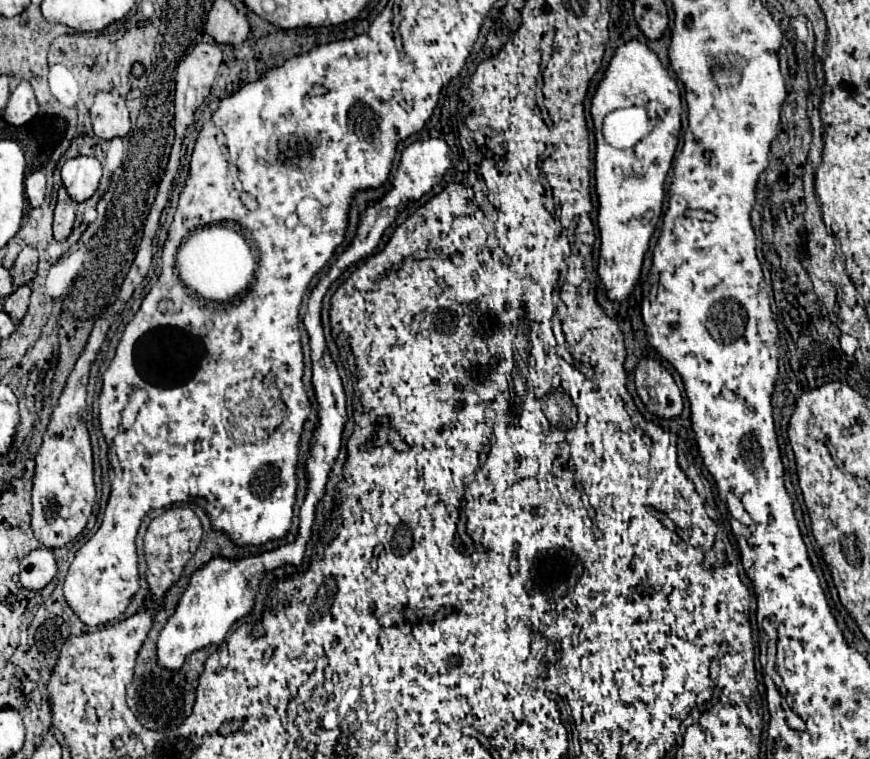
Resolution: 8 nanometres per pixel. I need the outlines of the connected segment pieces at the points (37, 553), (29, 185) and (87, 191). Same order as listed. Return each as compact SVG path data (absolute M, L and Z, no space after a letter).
M37 548L21 560L19 582L23 588L37 592L53 580L55 572L57 572L57 564L53 558L53 550Z
M33 172L25 178L25 194L31 206L41 206L45 200L45 174Z
M77 156L65 160L61 168L61 180L71 200L85 202L91 198L101 180L101 164L95 156Z

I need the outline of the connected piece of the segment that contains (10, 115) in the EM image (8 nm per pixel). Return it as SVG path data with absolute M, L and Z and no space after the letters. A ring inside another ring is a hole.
M21 82L11 92L11 98L9 98L9 102L7 102L5 110L3 110L3 118L5 118L5 122L9 122L13 126L23 126L35 114L37 114L35 92L33 92L33 88L31 88L29 82Z

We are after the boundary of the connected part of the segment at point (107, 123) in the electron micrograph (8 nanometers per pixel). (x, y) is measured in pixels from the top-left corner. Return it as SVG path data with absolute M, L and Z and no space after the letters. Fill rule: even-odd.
M97 92L91 106L93 132L103 140L113 140L127 136L131 130L129 110L125 100L115 92Z

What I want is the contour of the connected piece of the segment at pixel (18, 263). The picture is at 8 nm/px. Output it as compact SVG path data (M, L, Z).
M25 246L19 252L19 256L11 268L13 288L19 288L23 284L31 284L31 280L35 278L35 272L37 272L37 262L39 262L39 256L33 246Z

